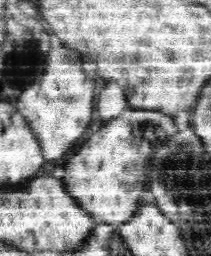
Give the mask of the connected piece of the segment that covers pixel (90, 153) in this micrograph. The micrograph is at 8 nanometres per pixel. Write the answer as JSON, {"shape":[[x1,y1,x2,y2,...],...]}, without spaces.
{"shape":[[124,109,118,117,112,117,112,119,105,120,102,127,95,133,92,134,88,140,84,142,84,145,78,150,75,155,70,157,70,161,67,161,68,165,66,165,66,175,64,175,64,179,66,179,66,183,68,183,68,191,72,191,72,195,76,195,76,200,78,204,86,211,92,211,92,215,94,215,94,219,96,222,96,227,100,225,100,223,110,223,110,225,116,225,118,227,118,233,120,233,120,227,124,225,125,221,132,219,134,214,139,210,139,207,142,204,142,195,144,195,144,191,148,191,148,187,146,187,146,183,148,183,148,173,144,171,144,163,148,163,148,157,156,155,156,151,160,151,160,146,163,145,164,142,171,142,171,139,180,133,180,129,178,129,178,125,174,123,174,119,172,116,166,115,161,111,142,111,142,109]]}

